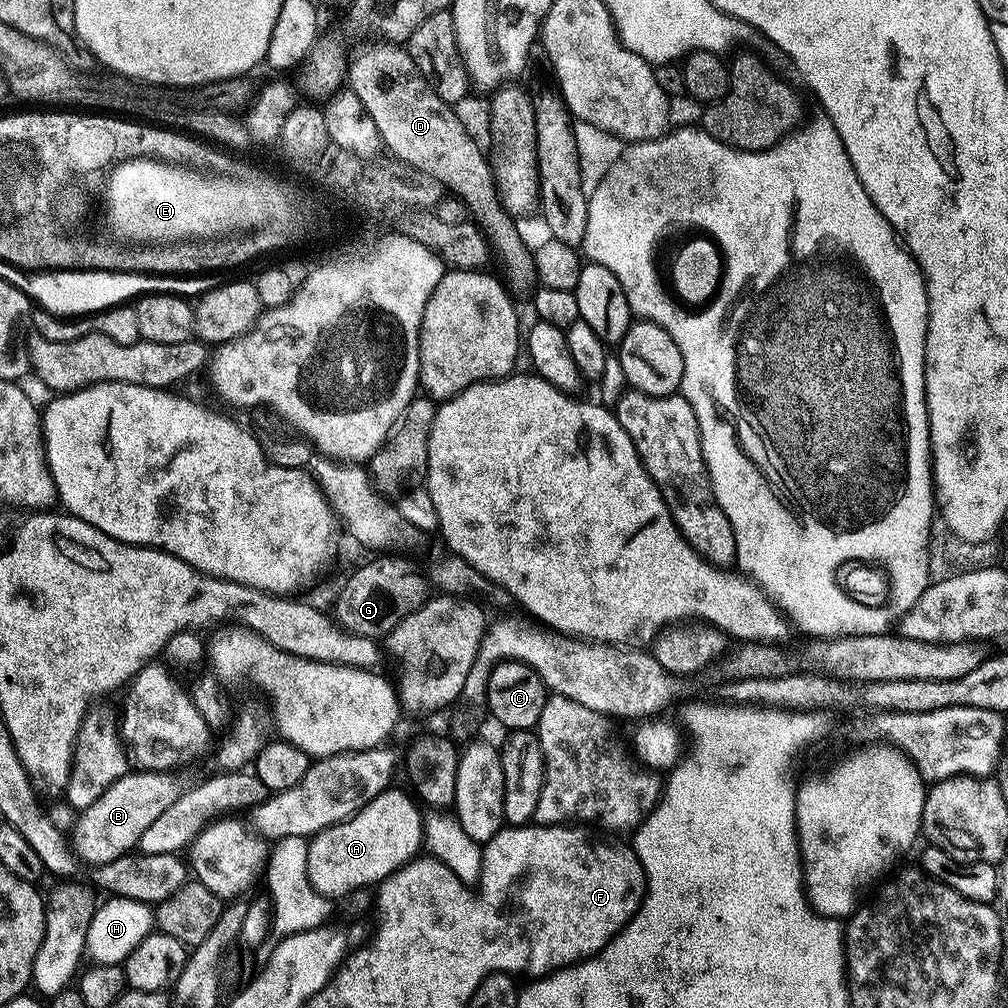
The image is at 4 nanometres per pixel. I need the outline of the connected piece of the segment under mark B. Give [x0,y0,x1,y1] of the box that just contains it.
[70,770,186,866]

